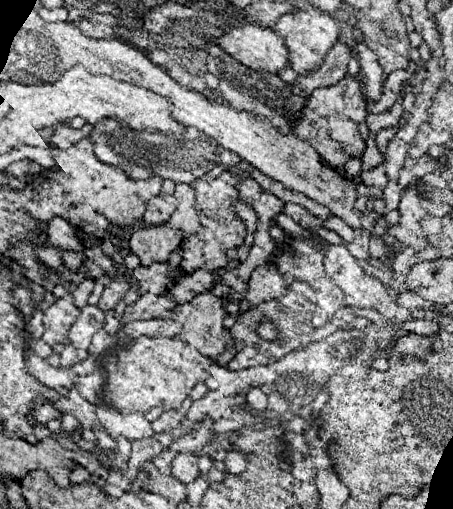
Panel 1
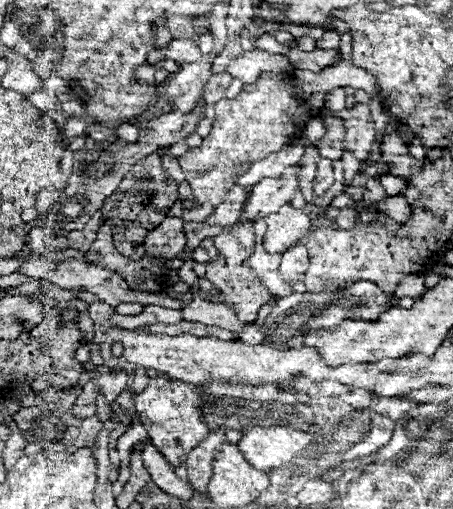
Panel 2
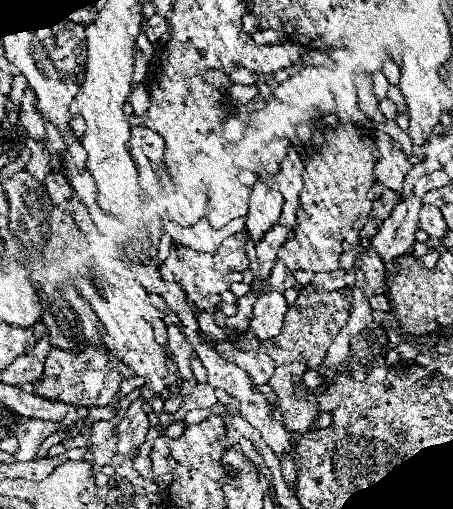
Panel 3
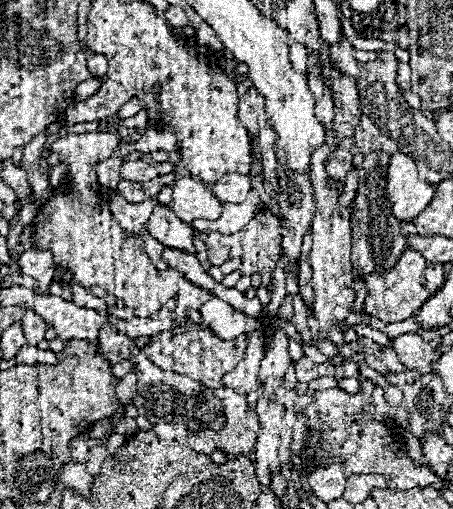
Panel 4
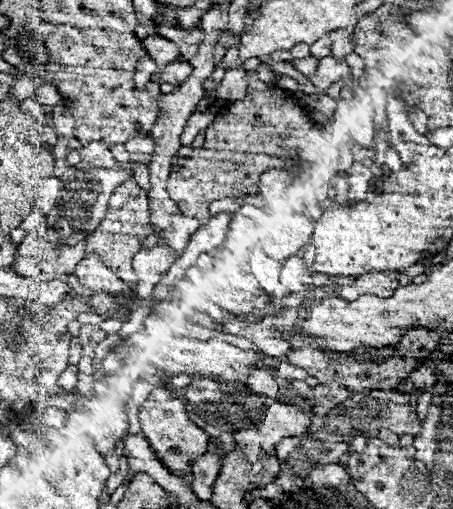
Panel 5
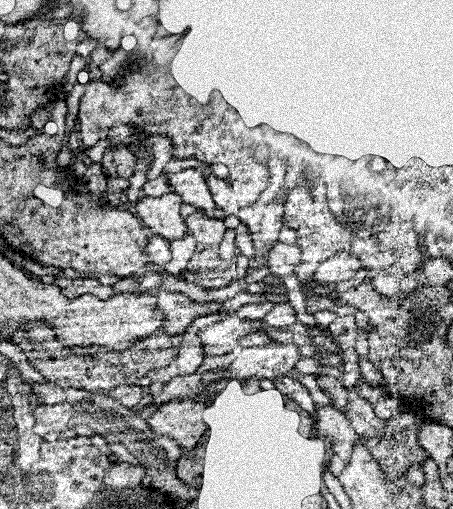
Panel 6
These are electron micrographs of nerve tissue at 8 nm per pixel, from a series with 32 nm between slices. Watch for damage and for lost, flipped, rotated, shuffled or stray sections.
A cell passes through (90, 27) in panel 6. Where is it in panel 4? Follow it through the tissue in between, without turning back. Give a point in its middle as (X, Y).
(13, 175)

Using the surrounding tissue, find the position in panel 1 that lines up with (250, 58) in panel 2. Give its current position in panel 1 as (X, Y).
(129, 433)

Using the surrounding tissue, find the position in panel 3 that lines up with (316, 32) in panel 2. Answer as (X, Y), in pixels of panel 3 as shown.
(394, 91)

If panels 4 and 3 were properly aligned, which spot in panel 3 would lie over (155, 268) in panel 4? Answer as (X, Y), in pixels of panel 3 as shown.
(296, 237)

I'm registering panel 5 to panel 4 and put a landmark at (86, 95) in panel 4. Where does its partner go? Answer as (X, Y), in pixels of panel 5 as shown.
(415, 121)

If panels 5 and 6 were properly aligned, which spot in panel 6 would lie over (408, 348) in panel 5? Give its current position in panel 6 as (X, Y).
(47, 347)

